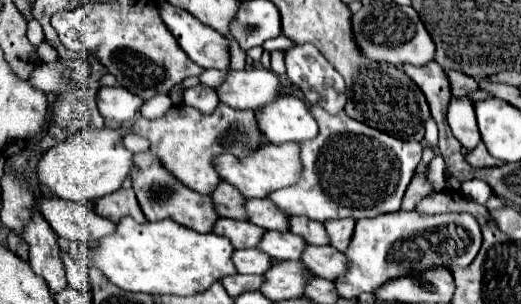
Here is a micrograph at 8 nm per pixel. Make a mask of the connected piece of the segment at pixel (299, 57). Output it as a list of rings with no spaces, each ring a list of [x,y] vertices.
[[[293,44],[285,50],[285,64],[287,64],[287,76],[289,80],[299,86],[311,104],[323,106],[327,112],[337,114],[345,108],[345,82],[333,70],[333,66],[319,54],[319,50],[313,44]]]

